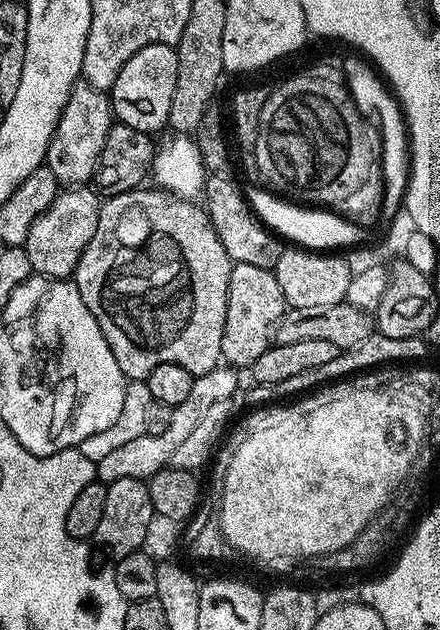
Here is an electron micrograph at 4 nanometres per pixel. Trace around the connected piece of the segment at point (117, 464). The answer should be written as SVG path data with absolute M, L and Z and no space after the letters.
M222 364L211 372L196 375L187 400L183 400L183 404L173 407L171 428L167 428L167 432L162 432L159 436L145 433L138 439L128 441L121 448L112 448L107 456L97 461L97 478L106 484L124 478L144 478L147 480L155 472L166 469L170 465L175 448L178 448L179 444L182 444L183 440L186 440L187 436L198 427L199 420L206 415L206 411L221 400L234 397L237 390L237 374L236 369Z

